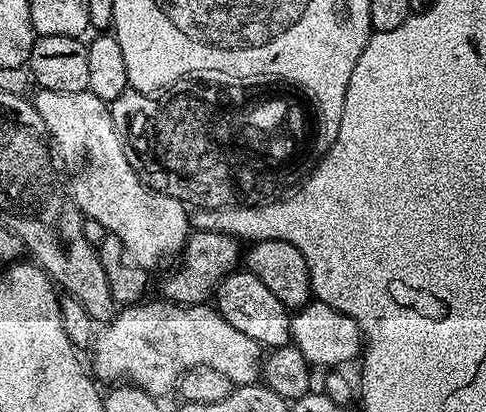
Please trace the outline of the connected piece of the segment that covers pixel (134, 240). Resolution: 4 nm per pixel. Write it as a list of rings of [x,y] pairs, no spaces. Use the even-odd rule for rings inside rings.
[[[38,89],[32,97],[34,110],[44,119],[49,140],[67,149],[74,157],[82,157],[74,182],[68,185],[78,212],[83,218],[99,221],[107,233],[116,235],[120,243],[147,271],[154,271],[161,261],[177,258],[192,232],[192,217],[177,196],[157,193],[138,177],[138,169],[126,153],[124,139],[116,131],[107,102],[90,92],[48,91]]]

